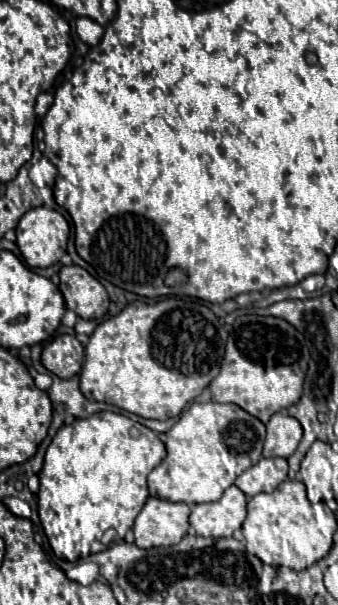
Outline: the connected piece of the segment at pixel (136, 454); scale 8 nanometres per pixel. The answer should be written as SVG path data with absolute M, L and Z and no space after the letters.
M99 412L89 418L77 420L71 426L63 426L47 448L45 464L39 472L41 490L37 494L39 518L55 556L75 562L79 558L87 558L89 554L105 550L105 546L101 544L101 536L107 528L115 528L121 540L125 532L133 526L135 516L141 512L143 504L149 498L147 474L155 466L159 466L163 458L165 446L159 440L157 432L117 412Z

